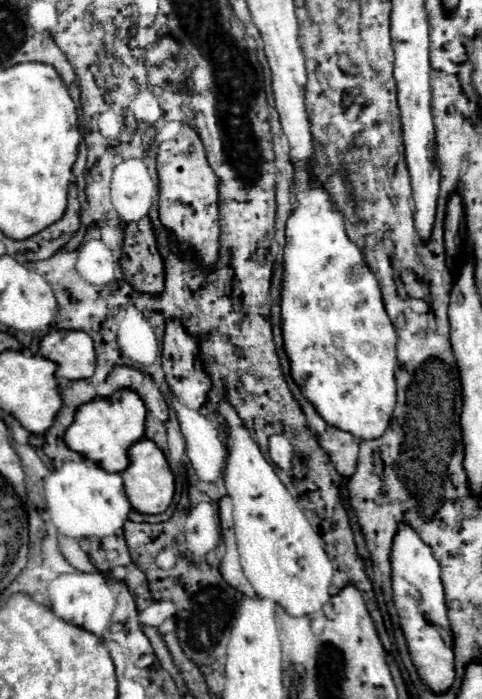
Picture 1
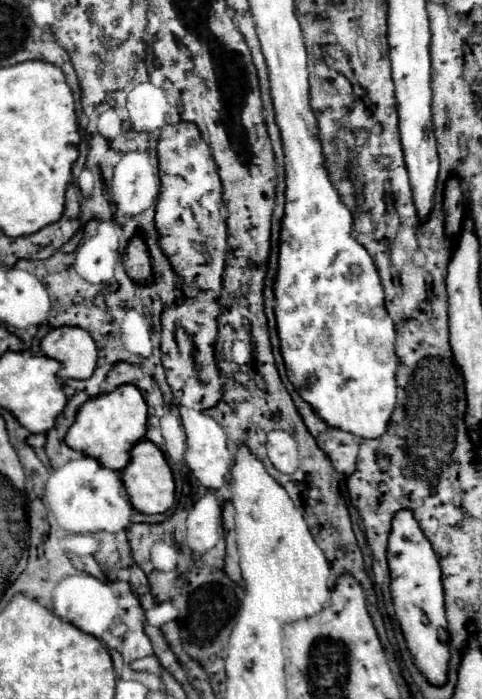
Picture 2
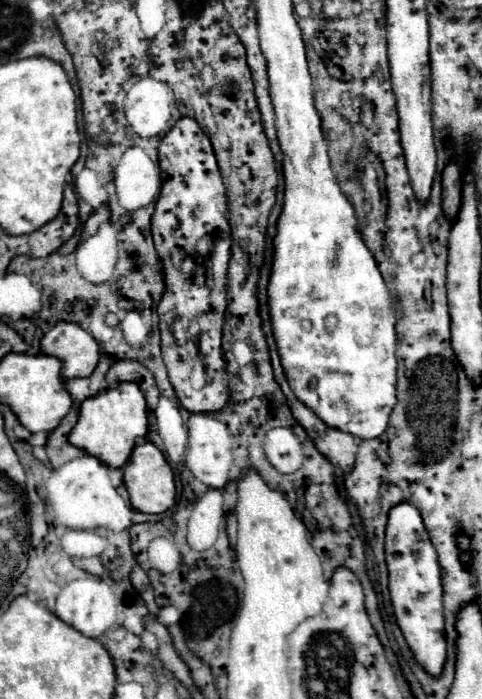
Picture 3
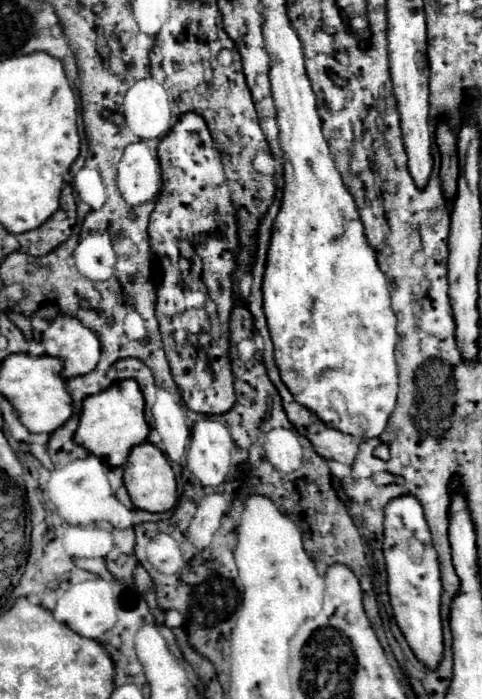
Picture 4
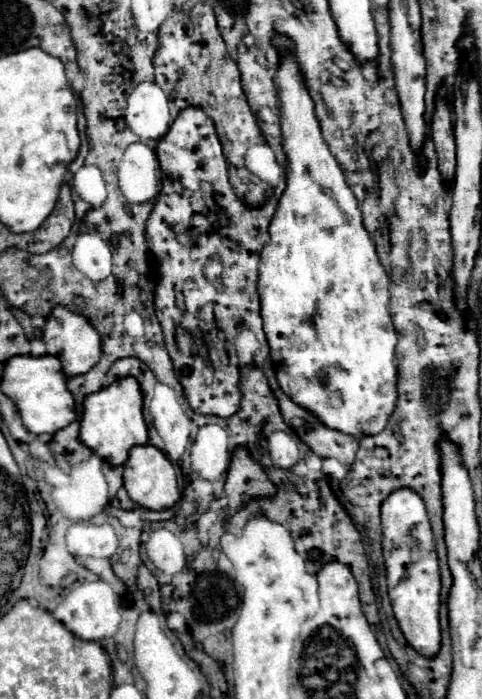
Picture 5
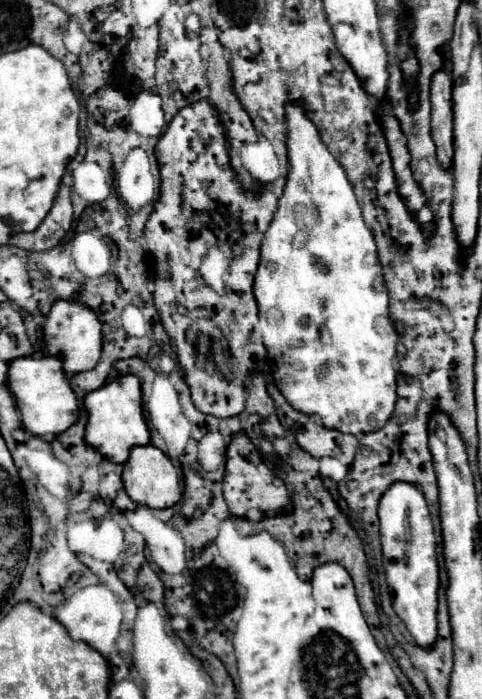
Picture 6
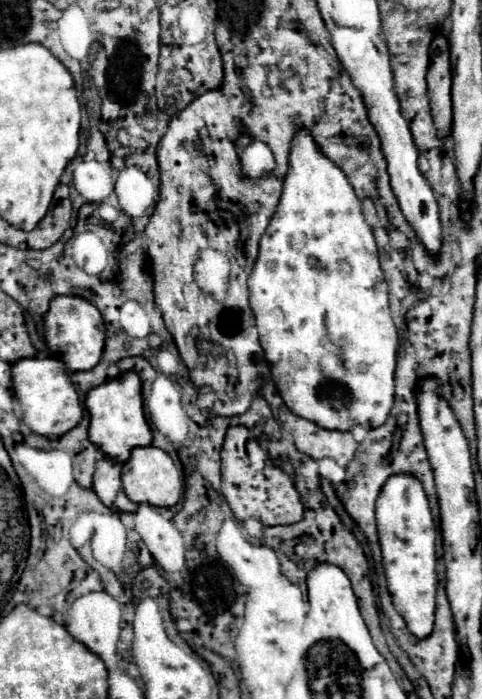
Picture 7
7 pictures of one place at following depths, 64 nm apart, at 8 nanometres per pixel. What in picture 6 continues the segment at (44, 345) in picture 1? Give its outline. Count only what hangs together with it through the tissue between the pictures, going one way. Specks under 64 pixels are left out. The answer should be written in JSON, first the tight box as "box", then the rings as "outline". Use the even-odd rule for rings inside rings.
{"box":[44,300,102,376],"outline":[[[56,300],[44,322],[44,344],[48,354],[62,360],[66,374],[72,376],[92,370],[98,364],[102,352],[102,324],[98,320],[98,314],[80,302]]]}

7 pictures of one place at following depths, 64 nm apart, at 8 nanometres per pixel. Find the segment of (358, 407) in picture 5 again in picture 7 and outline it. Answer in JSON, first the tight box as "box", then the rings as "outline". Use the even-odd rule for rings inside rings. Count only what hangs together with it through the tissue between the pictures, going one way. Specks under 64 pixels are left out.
{"box":[250,130,398,430],"outline":[[[298,130],[292,150],[290,150],[290,168],[284,178],[284,190],[278,202],[278,208],[266,228],[266,236],[260,238],[258,258],[250,276],[250,306],[256,316],[256,328],[260,334],[260,344],[264,348],[266,360],[270,362],[272,380],[284,400],[288,404],[288,410],[300,418],[312,420],[314,424],[320,424],[320,428],[328,430],[352,430],[354,426],[364,426],[366,430],[378,428],[384,424],[384,420],[390,414],[390,408],[394,404],[394,368],[396,368],[396,348],[398,348],[398,332],[388,308],[388,286],[378,262],[378,250],[376,240],[372,234],[372,228],[366,224],[362,216],[360,202],[348,184],[344,172],[332,164],[316,146],[308,130]]]}

